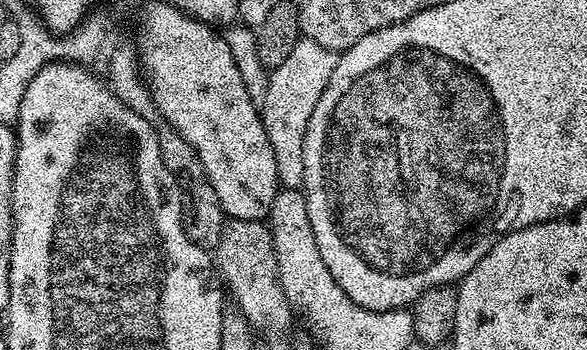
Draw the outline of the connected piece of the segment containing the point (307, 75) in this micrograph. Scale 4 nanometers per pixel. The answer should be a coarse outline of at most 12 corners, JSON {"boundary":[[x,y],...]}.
{"boundary":[[300,38],[256,86],[278,183],[301,189],[308,119],[335,51]]}

